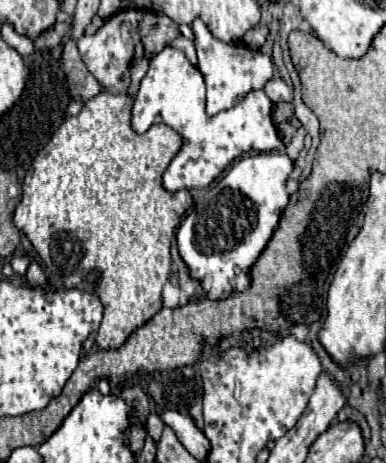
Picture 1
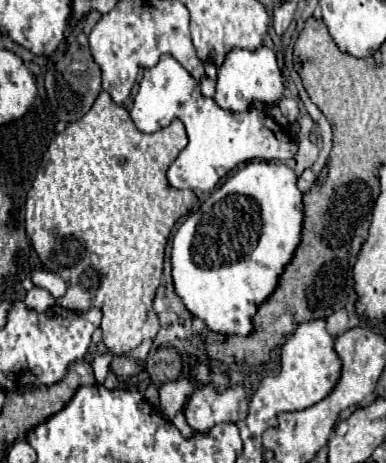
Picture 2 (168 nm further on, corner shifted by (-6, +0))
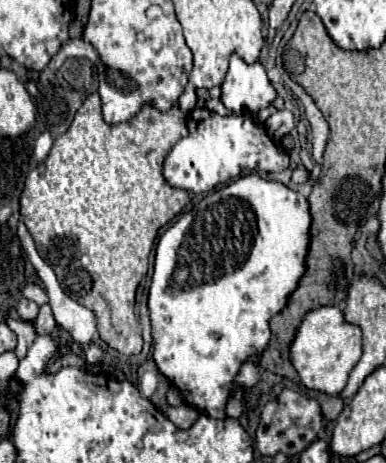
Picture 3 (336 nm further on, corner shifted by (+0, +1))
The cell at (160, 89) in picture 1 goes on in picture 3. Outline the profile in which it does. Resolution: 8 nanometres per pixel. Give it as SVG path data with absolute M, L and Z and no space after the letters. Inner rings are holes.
M194 108L188 114L188 136L182 138L178 144L174 144L174 150L170 150L170 154L164 160L164 178L170 186L174 188L182 188L194 194L200 192L208 192L224 182L228 182L234 176L240 174L250 174L250 172L258 172L258 174L266 174L266 172L280 172L286 170L290 166L290 156L288 152L280 150L274 140L268 136L266 128L262 124L254 124L254 120L250 116L220 116L216 112L210 112L208 108Z

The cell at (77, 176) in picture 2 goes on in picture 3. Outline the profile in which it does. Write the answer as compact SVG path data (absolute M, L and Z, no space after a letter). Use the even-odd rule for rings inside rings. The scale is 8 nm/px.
M90 94L78 108L70 128L54 140L46 160L28 174L20 196L22 220L32 234L40 256L52 266L64 292L96 314L100 338L126 356L140 354L142 350L142 332L134 310L136 288L148 272L148 254L158 230L190 203L186 190L172 188L162 176L166 154L180 138L188 135L186 121L187 115L174 106L168 112L142 108L126 122L106 124L102 118L100 96Z

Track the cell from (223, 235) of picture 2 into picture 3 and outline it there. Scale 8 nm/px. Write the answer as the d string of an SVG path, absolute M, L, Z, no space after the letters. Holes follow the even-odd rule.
M252 172L246 176L240 176L238 180L226 184L224 188L210 192L204 200L200 200L200 204L194 208L194 212L186 212L178 218L178 222L174 226L170 226L158 246L156 246L156 264L154 264L154 280L150 286L150 298L148 298L148 308L152 310L152 334L154 334L154 352L152 358L158 366L158 370L170 380L172 386L176 386L180 392L184 392L186 404L196 406L202 414L210 414L212 418L224 418L224 406L228 396L234 392L234 376L240 370L242 362L248 360L250 356L256 356L258 352L262 352L270 340L270 328L268 328L268 320L280 312L286 306L288 294L298 286L298 280L304 272L304 258L306 258L306 250L308 250L308 234L310 230L310 212L308 212L308 200L296 192L290 190L288 186L284 186L282 182L276 180L268 180L262 178L260 174Z

